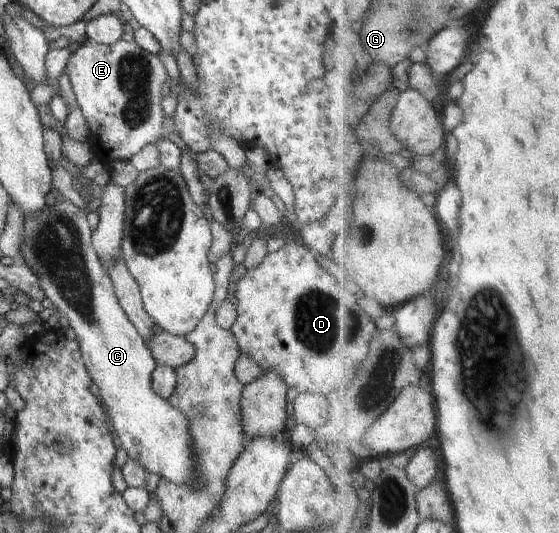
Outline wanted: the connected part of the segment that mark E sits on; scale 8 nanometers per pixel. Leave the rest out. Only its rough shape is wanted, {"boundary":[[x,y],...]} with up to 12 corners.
{"boundary":[[89,39],[65,70],[107,169],[166,136],[158,55]]}

